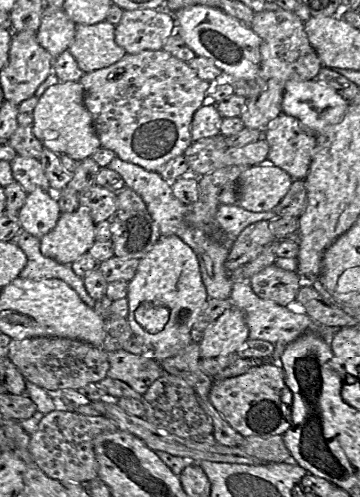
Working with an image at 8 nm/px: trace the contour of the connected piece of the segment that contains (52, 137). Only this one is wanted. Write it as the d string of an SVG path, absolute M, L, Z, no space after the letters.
M59 82L48 87L34 109L33 117L33 134L45 148L56 154L82 161L101 147L91 114L84 105L84 90L80 82Z

